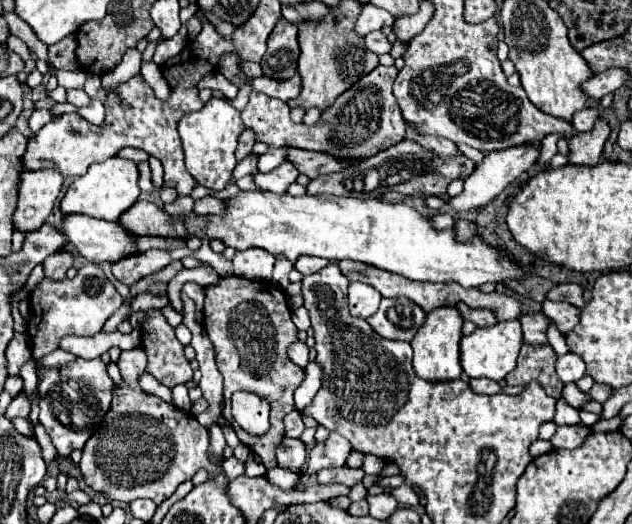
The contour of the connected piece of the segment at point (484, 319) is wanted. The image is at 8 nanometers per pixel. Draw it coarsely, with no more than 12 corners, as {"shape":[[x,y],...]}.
{"shape":[[459,302],[457,308],[465,320],[477,326],[497,322],[493,308],[469,308]]}

